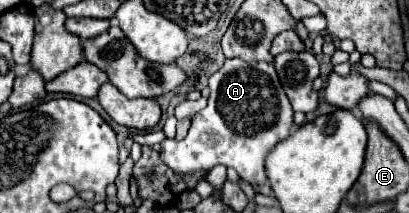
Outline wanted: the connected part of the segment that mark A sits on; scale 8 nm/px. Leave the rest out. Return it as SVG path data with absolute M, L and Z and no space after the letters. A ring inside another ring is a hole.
M241 58L225 60L225 64L209 78L209 104L195 114L191 128L183 140L165 140L161 160L175 168L177 172L195 172L195 170L211 170L215 164L225 164L237 170L237 174L251 182L251 184L263 184L267 180L265 176L265 156L267 152L279 142L289 136L293 126L293 110L291 104L283 92L283 86L277 78L273 62L245 62Z

